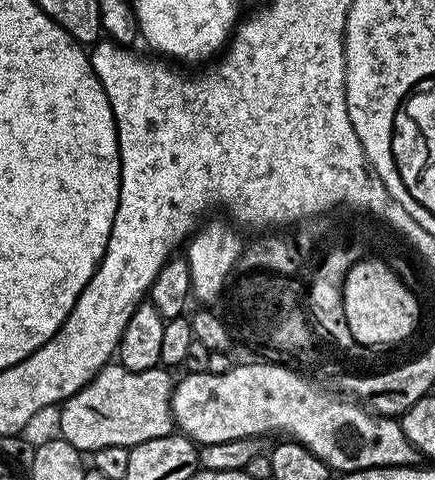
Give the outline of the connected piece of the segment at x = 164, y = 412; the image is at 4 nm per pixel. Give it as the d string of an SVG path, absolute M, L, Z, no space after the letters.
M117 363L105 365L76 395L62 402L58 413L58 429L61 440L72 443L79 451L93 451L100 447L125 445L133 447L148 439L169 437L175 432L174 413L170 410L170 397L174 394L175 378L169 377L165 368L148 371L128 371Z

